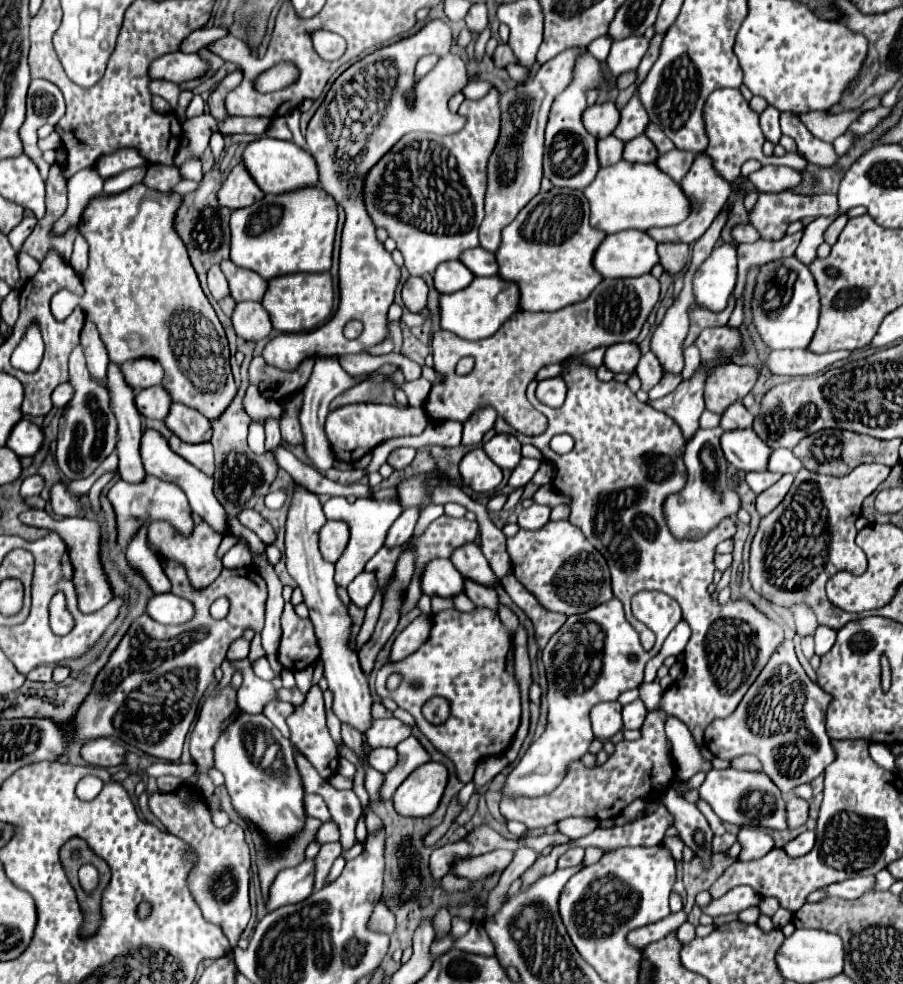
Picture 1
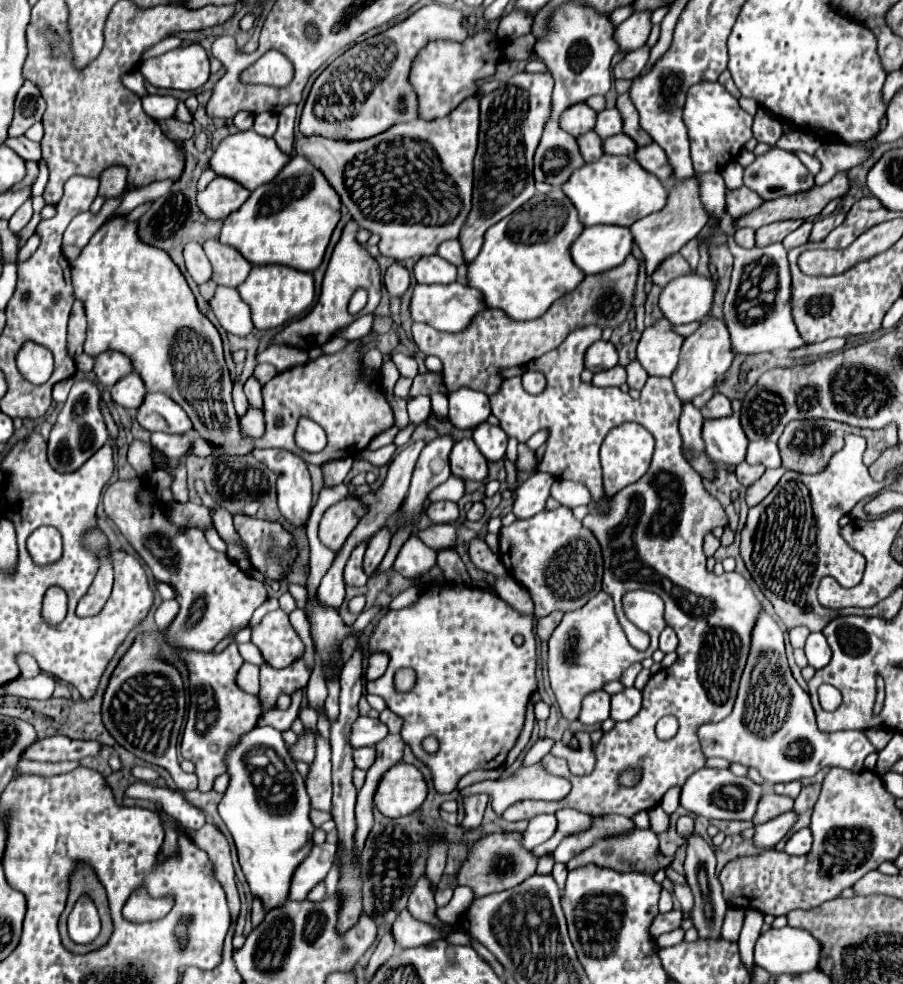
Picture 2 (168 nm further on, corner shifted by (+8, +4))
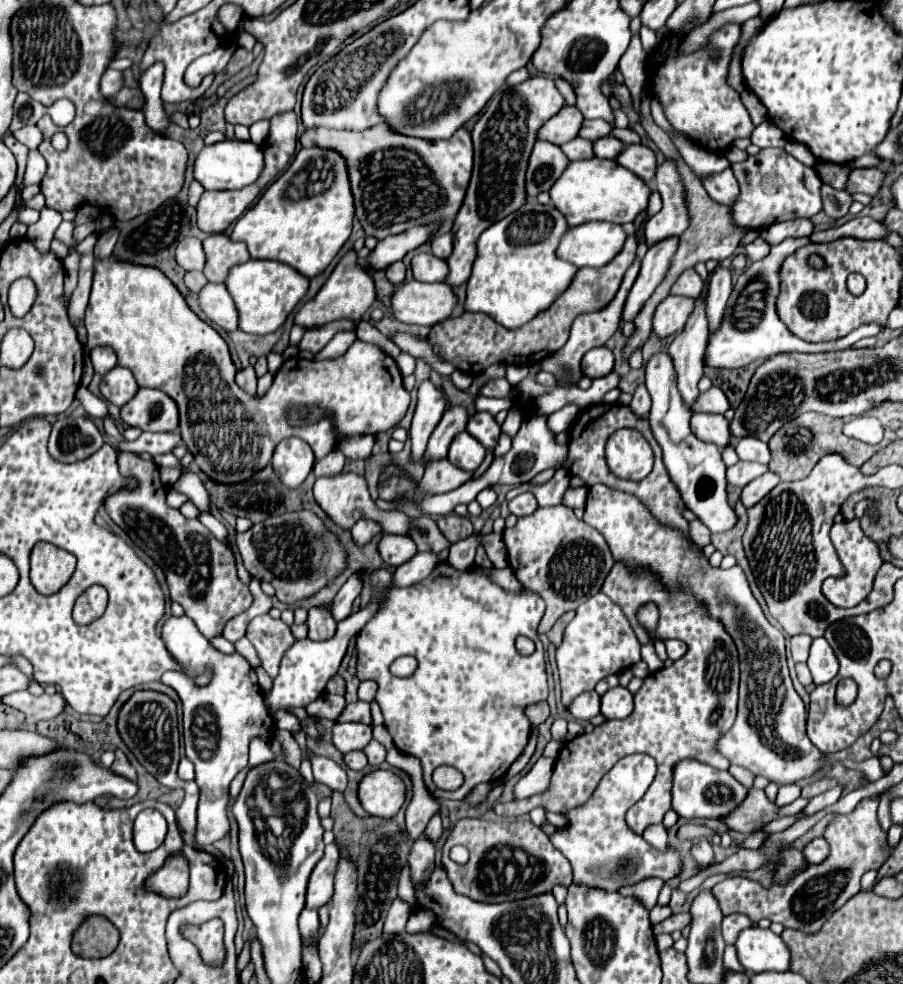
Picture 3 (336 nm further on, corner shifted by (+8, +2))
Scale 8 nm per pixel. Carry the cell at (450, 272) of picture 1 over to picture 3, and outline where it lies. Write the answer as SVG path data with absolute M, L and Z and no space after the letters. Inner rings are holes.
M418 253L412 259L412 273L416 281L424 283L436 283L444 281L448 275L448 265L444 259L432 255L432 253Z

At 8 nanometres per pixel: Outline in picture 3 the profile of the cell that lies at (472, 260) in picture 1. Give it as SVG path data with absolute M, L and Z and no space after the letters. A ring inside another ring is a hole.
M452 233L448 235L438 235L436 239L430 241L430 249L436 257L440 259L448 259L448 255L452 253Z

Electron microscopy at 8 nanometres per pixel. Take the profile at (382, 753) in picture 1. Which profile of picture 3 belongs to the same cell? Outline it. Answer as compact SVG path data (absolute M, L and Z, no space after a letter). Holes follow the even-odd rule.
M350 751L350 753L342 755L342 759L344 759L344 763L346 763L348 769L356 769L356 771L364 769L368 765L364 751Z

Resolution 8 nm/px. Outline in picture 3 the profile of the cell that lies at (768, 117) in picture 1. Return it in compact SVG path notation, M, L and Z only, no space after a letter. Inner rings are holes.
M764 121L764 123L760 123L752 131L750 141L754 145L758 145L760 149L766 149L766 147L784 147L786 145L786 135L772 121Z

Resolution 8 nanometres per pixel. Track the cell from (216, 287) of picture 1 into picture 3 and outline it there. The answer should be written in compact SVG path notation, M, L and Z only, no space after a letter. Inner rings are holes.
M196 237L182 239L176 247L176 261L184 271L202 271L206 257L202 251L202 241Z

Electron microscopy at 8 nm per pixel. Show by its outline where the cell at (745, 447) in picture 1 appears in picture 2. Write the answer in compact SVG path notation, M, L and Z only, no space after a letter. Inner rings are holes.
M738 417L708 419L704 421L702 431L704 431L706 455L710 457L710 461L734 467L744 461L748 449L748 437L744 435Z

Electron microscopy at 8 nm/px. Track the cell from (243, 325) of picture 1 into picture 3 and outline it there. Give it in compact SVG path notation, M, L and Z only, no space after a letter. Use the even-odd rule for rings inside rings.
M206 283L198 293L198 305L206 317L224 331L238 329L238 311L224 285Z

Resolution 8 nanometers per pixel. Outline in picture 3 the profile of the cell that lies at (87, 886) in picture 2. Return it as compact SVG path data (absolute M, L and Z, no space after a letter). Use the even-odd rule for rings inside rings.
M90 917L74 935L72 949L80 957L106 957L118 945L118 929L104 917Z

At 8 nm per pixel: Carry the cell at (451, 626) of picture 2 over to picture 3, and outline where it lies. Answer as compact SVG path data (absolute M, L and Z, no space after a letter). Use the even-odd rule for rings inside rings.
M446 561L438 563L428 579L410 587L392 587L392 573L388 569L372 571L370 585L372 597L384 597L374 617L356 637L356 675L360 681L370 679L378 683L376 701L396 749L420 759L424 783L434 799L460 801L474 785L502 779L530 737L532 727L524 715L526 705L546 701L548 697L544 649L536 633L546 609L540 595L526 587L520 591L506 591L496 585L486 571L476 571L476 567L458 571ZM518 635L530 637L536 643L534 655L524 657L516 651L514 641ZM402 655L412 655L418 661L418 669L410 677L396 677L390 673L392 661ZM440 765L450 765L464 773L464 785L458 791L442 791L432 783L432 773Z

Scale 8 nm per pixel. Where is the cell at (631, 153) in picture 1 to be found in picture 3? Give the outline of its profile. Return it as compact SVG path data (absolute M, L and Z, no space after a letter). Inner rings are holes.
M614 135L594 141L594 155L600 159L616 159L620 151L622 151L622 143Z

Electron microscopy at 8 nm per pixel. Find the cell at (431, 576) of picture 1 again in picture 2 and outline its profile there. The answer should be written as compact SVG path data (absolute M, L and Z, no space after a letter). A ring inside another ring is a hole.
M416 535L410 537L396 561L394 561L394 569L404 575L406 579L416 579L416 577L424 577L430 569L436 567L436 553L434 549L428 549L428 545L424 545Z

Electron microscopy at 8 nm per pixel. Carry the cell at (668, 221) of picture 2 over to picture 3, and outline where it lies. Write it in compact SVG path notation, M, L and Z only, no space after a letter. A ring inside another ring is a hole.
M670 237L648 249L648 253L642 259L640 275L624 303L622 321L634 321L634 317L640 313L646 299L660 285L660 279L664 279L664 275L670 267L670 259L676 253L676 243L678 243L678 237Z

